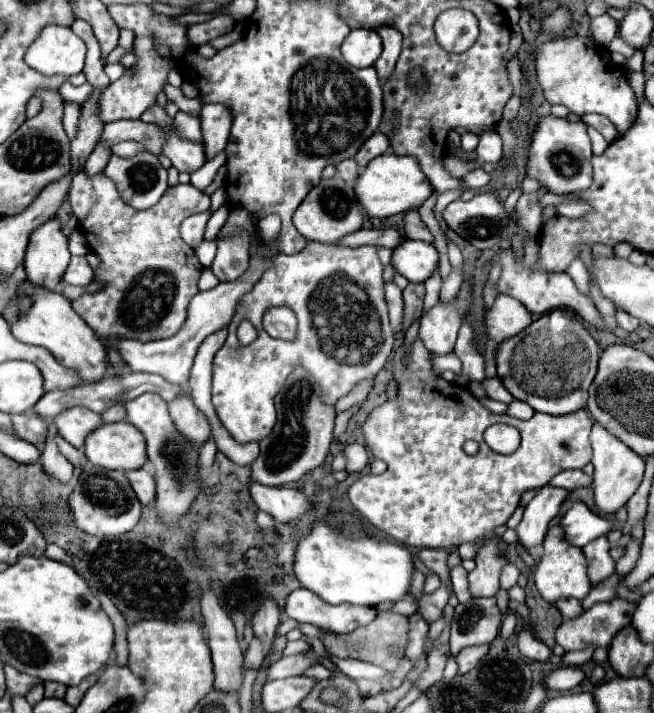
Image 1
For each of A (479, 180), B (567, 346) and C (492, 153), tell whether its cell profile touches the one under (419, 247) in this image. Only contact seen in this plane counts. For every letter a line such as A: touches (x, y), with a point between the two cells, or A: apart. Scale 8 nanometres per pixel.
A: apart
B: apart
C: apart

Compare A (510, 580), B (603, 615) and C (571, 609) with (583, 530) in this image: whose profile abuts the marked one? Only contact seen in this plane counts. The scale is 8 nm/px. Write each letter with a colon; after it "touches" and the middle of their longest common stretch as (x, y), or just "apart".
A: apart
B: apart
C: apart

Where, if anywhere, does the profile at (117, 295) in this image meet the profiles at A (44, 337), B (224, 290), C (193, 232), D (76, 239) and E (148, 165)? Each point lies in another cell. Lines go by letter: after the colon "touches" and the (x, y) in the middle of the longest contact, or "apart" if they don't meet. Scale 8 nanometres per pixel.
A: touches (87, 323)
B: touches (162, 338)
C: touches (180, 224)
D: touches (85, 238)
E: touches (125, 201)

